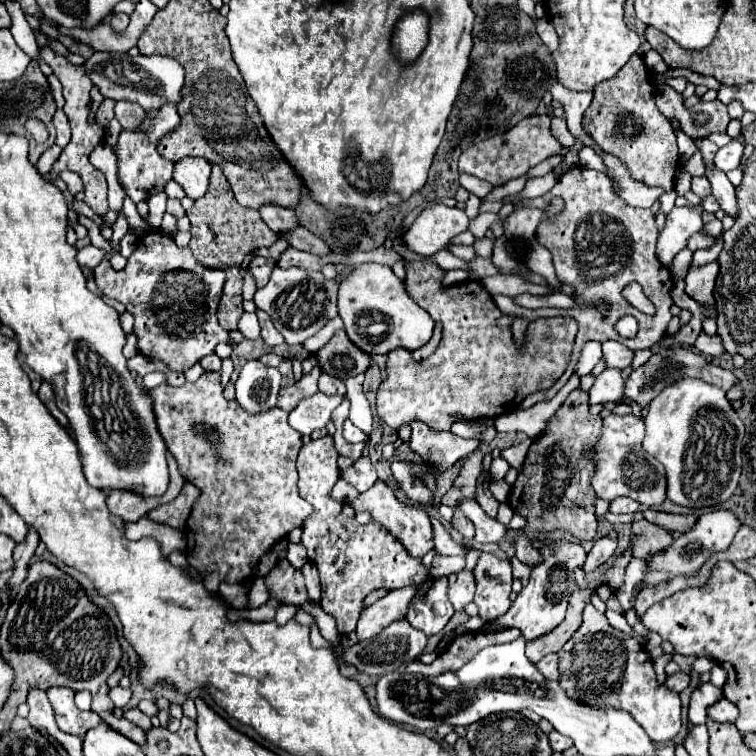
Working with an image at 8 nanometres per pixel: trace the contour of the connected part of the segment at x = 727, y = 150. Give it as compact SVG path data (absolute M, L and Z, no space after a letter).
M732 139L728 145L724 145L724 147L718 149L718 153L714 157L714 163L722 171L738 169L740 167L740 161L742 161L742 155L744 155L744 143Z

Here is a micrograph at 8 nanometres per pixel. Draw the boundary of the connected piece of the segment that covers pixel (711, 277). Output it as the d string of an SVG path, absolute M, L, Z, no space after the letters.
M708 263L700 269L690 269L686 275L686 293L698 301L700 305L712 305L714 297L712 297L712 289L714 289L714 281L718 275L718 263Z

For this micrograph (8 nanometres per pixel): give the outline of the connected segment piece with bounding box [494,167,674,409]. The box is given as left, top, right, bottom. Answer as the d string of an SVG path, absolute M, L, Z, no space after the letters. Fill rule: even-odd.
M572 167L568 173L564 173L558 183L542 197L536 199L528 199L522 201L518 205L518 209L522 207L540 207L546 209L550 199L560 197L564 201L564 209L558 217L550 219L550 221L542 221L538 231L536 231L536 239L550 249L552 257L554 257L554 267L556 267L556 275L562 283L570 283L576 289L576 297L592 301L592 299L608 299L612 301L612 309L608 317L602 317L598 313L596 307L592 305L578 305L576 309L560 309L560 308L539 308L527 309L514 305L512 299L508 297L494 297L494 303L498 305L498 309L504 315L512 315L512 331L514 331L514 339L518 345L524 343L526 339L526 331L530 321L536 321L542 317L572 317L578 321L578 335L576 335L576 343L574 343L574 351L572 351L572 363L568 365L566 373L546 391L536 391L532 395L528 395L520 407L528 409L534 403L540 401L548 401L552 399L560 387L570 379L570 375L576 369L576 361L582 353L582 347L586 341L626 341L624 337L618 335L618 331L614 329L616 321L624 315L632 315L638 321L640 327L640 341L626 341L624 345L630 347L632 351L640 351L640 349L648 349L654 343L658 343L664 335L666 335L666 325L672 319L670 315L670 307L672 307L672 299L670 299L670 291L674 287L674 279L670 269L664 269L664 265L660 265L660 261L654 255L656 249L656 237L658 237L658 229L656 229L656 221L654 221L654 213L650 209L636 209L630 207L626 201L622 205L622 199L616 195L616 191L610 185L610 179L604 173L592 171L592 169L584 169L584 167ZM630 283L638 283L644 291L644 295L656 305L656 315L644 315L638 309L634 309L622 295L622 289Z

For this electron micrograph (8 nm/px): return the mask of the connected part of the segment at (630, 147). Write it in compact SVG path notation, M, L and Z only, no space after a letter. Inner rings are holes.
M634 55L610 81L602 81L600 85L596 85L594 99L592 99L590 107L584 111L582 127L584 127L584 133L590 135L606 153L612 153L614 157L618 157L636 181L650 185L650 187L662 187L664 191L670 191L670 189L674 189L674 177L680 169L676 131L674 131L670 119L666 119L656 109L656 105L654 105L656 87L650 81L652 81L652 75L650 75L648 67L644 65L642 57Z

